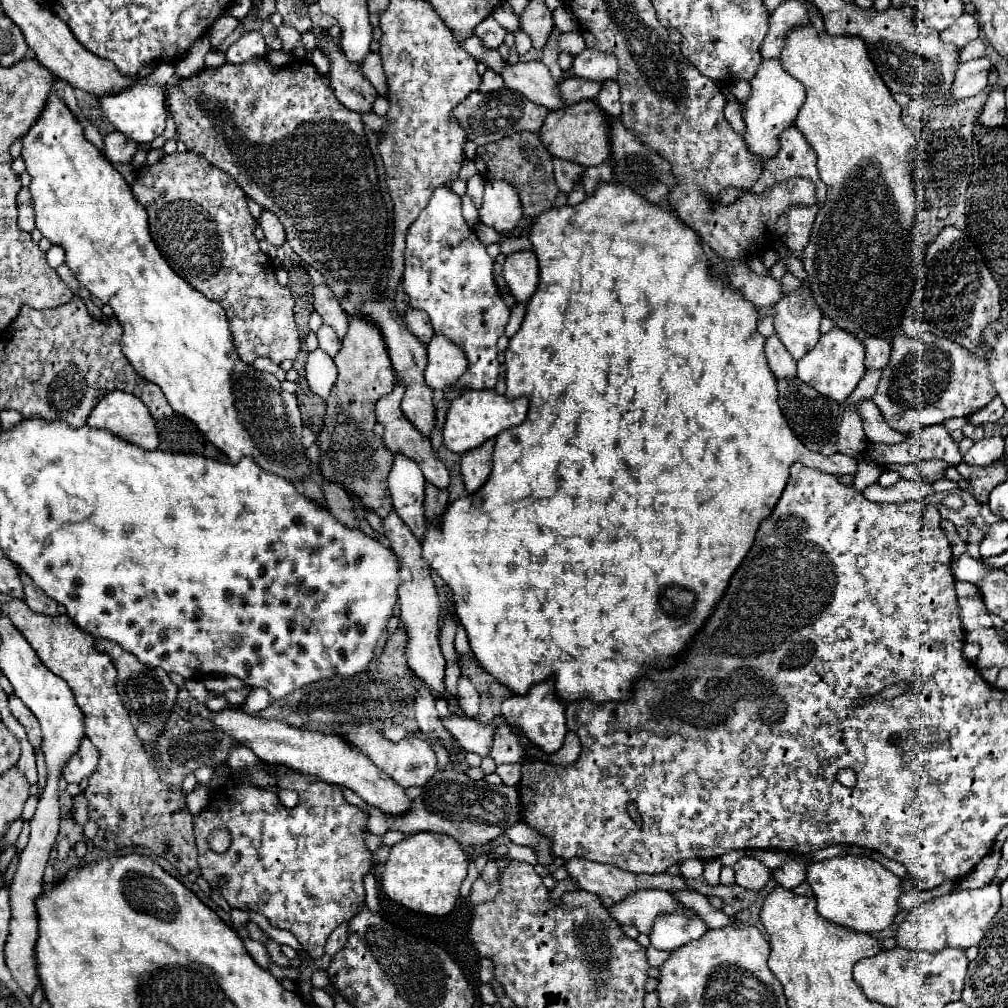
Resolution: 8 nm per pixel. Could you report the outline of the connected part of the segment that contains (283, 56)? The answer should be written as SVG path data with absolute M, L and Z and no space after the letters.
M268 51L268 53L266 53L266 59L270 59L270 63L272 63L276 69L284 67L284 65L290 61L290 57L288 57L286 51Z

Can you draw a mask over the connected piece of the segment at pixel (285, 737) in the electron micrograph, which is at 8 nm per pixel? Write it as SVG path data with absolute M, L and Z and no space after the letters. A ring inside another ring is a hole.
M230 707L214 713L212 721L218 729L222 729L224 733L230 733L230 737L234 737L238 743L250 747L256 753L256 757L266 761L266 763L280 763L280 765L298 769L302 773L314 773L316 777L320 777L326 783L348 787L356 795L360 795L368 805L380 809L386 815L396 813L396 817L398 817L398 815L410 811L412 799L406 797L404 787L394 783L364 753L350 747L338 735L294 729L290 725L282 725L282 721L258 719L258 717L246 715L240 709L230 709Z

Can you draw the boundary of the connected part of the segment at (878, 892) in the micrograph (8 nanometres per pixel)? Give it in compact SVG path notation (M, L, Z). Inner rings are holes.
M842 855L812 863L808 867L806 881L810 883L818 901L818 913L826 921L856 933L876 933L890 927L896 913L900 911L898 899L904 893L902 879L870 857Z

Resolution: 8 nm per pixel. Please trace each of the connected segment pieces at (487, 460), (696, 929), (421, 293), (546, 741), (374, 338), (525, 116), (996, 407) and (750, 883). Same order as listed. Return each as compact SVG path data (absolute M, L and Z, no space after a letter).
M494 439L486 441L482 447L468 451L466 455L462 455L462 477L464 477L464 487L468 493L478 491L490 471L492 471L492 453L494 453Z
M692 909L660 913L650 929L650 945L660 951L674 951L706 933L706 923Z
M438 187L426 209L412 223L406 235L404 291L412 307L428 313L434 331L458 345L470 361L464 379L458 379L452 389L494 389L500 373L496 341L504 335L510 309L498 295L492 277L494 259L466 225L460 205L456 193Z
M544 681L538 685L532 685L530 691L524 697L510 697L502 703L502 715L504 719L510 723L510 727L514 727L518 733L522 733L534 747L542 749L544 753L556 753L562 743L564 743L564 735L566 735L566 717L564 717L564 701L558 701L556 691L554 691L554 683Z
M350 317L344 345L334 357L334 363L338 367L338 379L326 399L324 429L316 441L320 449L318 471L326 481L340 483L342 489L358 497L364 509L372 509L380 519L384 519L392 511L386 479L394 459L384 445L384 439L374 435L374 405L382 395L392 391L396 375L378 327L366 319Z
M502 87L494 93L480 93L480 91L472 91L462 103L458 103L458 107L454 109L454 113L450 113L458 125L462 125L462 129L466 129L466 137L468 141L474 141L476 145L488 145L494 141L500 141L502 137L520 133L520 131L538 131L548 115L546 107L534 105L530 99L522 97L518 91Z
M996 397L990 405L982 407L982 409L976 409L974 413L968 413L966 419L968 423L972 425L984 425L984 423L996 423L1002 419L1002 415L1006 413L1006 407L1002 405L1002 401Z
M742 857L734 865L734 873L736 873L736 885L750 891L760 891L770 881L770 869L752 857Z

